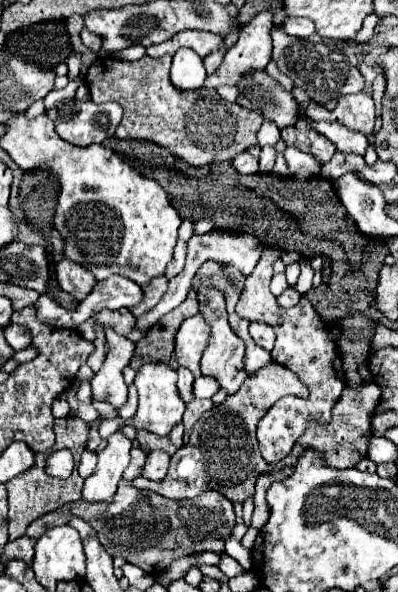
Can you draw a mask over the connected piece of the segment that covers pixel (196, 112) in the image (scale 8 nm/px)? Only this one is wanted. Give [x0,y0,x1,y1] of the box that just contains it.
[85,56,263,166]

